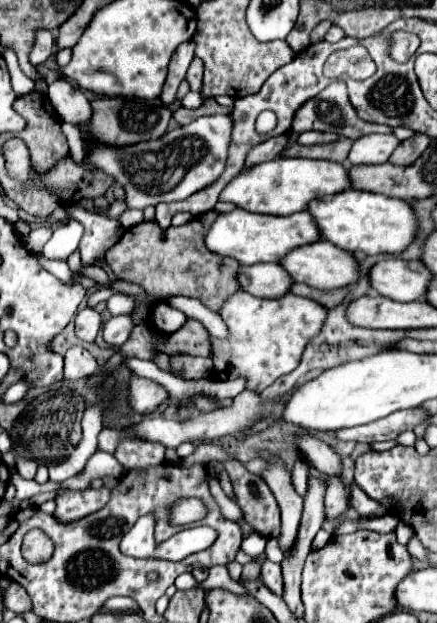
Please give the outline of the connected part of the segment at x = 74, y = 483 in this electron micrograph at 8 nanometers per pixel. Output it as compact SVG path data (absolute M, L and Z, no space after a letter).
M97 451L95 455L91 455L91 459L87 461L85 469L79 475L71 477L71 479L67 479L63 483L51 483L49 481L47 485L49 487L55 487L55 489L89 489L93 479L103 479L107 475L119 479L119 477L123 477L125 471L127 469L111 453Z

